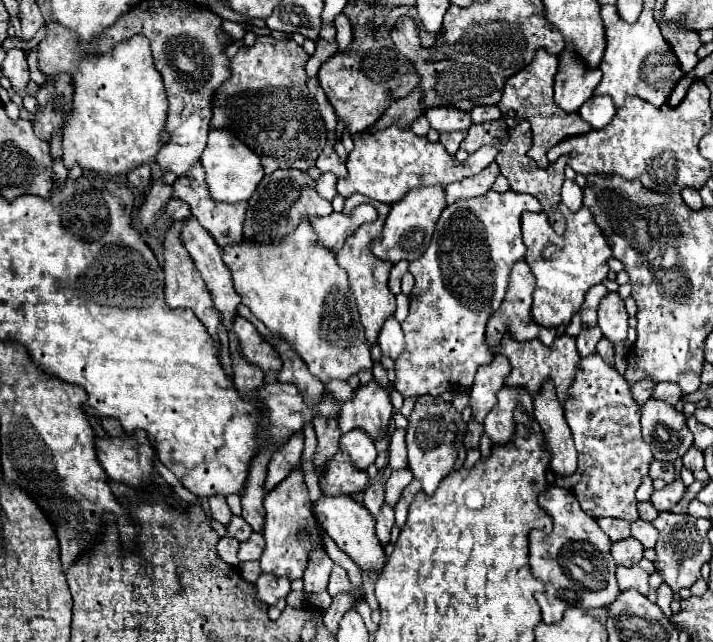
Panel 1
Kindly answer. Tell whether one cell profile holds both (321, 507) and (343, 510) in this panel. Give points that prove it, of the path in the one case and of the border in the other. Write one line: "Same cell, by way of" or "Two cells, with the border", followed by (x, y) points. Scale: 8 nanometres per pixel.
Same cell, by way of (332, 512)

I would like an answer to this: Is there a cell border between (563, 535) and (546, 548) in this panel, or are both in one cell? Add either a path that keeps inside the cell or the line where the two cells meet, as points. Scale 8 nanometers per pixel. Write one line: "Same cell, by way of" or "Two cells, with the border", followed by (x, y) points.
Same cell, by way of (553, 539)

